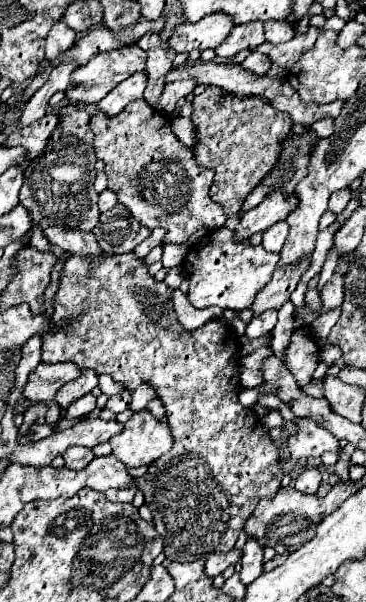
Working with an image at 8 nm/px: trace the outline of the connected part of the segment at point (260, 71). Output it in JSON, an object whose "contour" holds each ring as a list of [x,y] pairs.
{"contour":[[[250,52],[250,56],[240,64],[240,68],[244,68],[244,70],[250,72],[250,74],[264,76],[264,74],[268,74],[268,70],[270,70],[270,60],[268,60],[268,56],[264,56],[264,54]]]}

